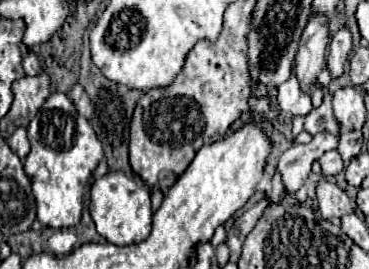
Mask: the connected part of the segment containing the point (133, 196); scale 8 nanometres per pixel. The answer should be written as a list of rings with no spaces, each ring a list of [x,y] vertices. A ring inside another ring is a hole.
[[[111,170],[105,176],[97,178],[91,186],[91,204],[89,204],[91,218],[97,226],[97,232],[115,246],[129,246],[143,242],[151,232],[151,200],[149,200],[149,186],[137,182],[135,178],[125,176],[121,170]]]

